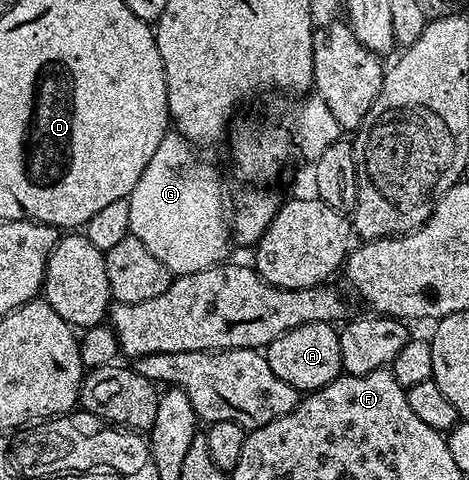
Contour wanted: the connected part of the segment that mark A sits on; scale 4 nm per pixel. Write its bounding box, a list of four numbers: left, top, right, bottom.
[266,322,342,392]

